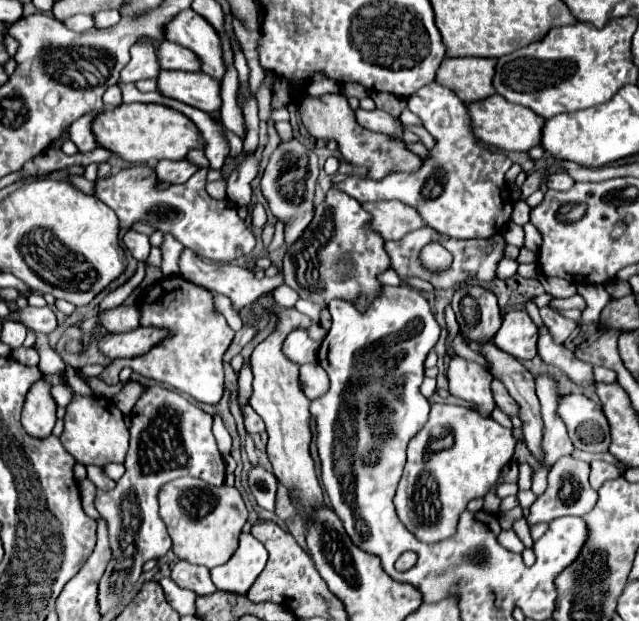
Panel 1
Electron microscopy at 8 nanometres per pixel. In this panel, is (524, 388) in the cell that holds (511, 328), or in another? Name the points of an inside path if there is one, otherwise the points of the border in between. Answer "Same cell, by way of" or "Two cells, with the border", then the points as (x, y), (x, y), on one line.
Two cells, with the border (492, 340), (502, 351), (513, 355), (516, 359), (523, 362)

